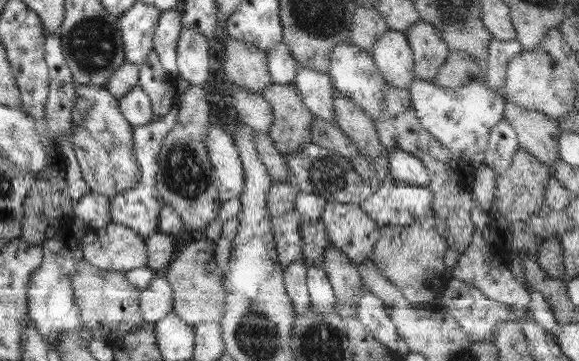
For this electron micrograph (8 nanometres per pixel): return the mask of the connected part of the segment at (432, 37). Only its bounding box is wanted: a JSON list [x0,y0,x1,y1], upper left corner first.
[404,20,450,81]

